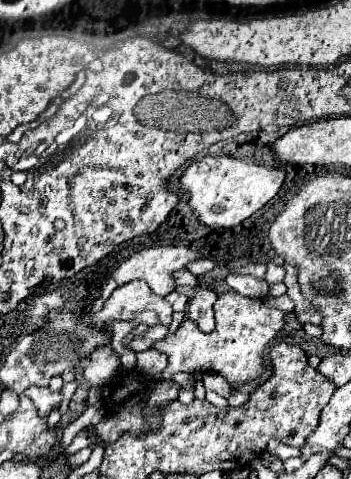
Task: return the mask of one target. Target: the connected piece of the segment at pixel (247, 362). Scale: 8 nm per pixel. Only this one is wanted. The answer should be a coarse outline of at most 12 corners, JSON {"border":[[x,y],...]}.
{"border":[[224,292],[216,328],[190,318],[156,342],[176,372],[246,384],[284,330],[284,312]]}

